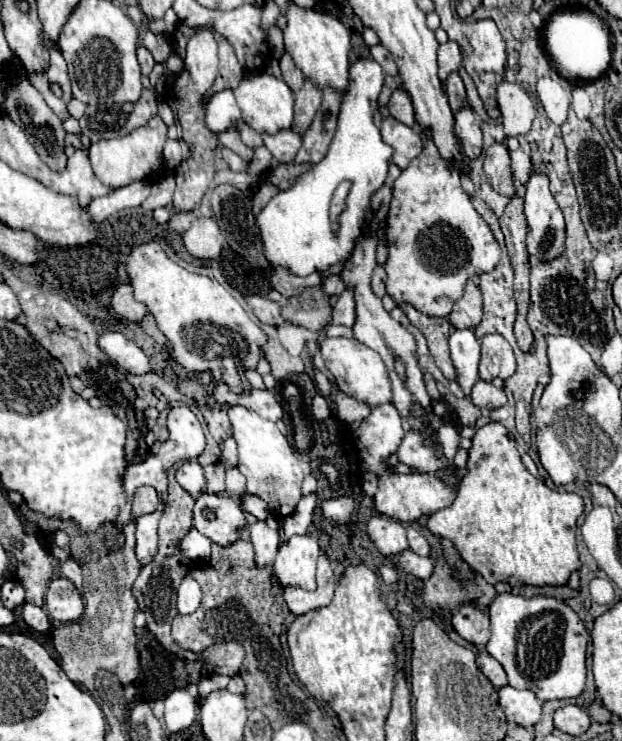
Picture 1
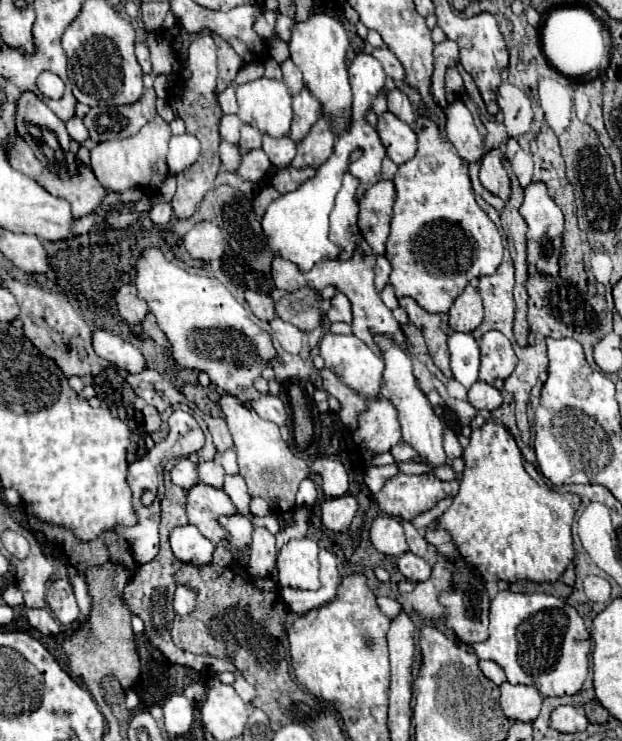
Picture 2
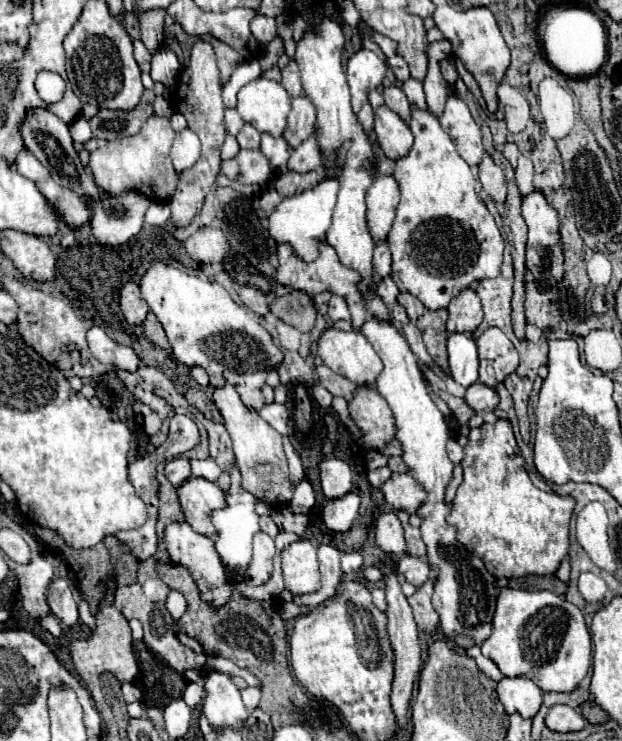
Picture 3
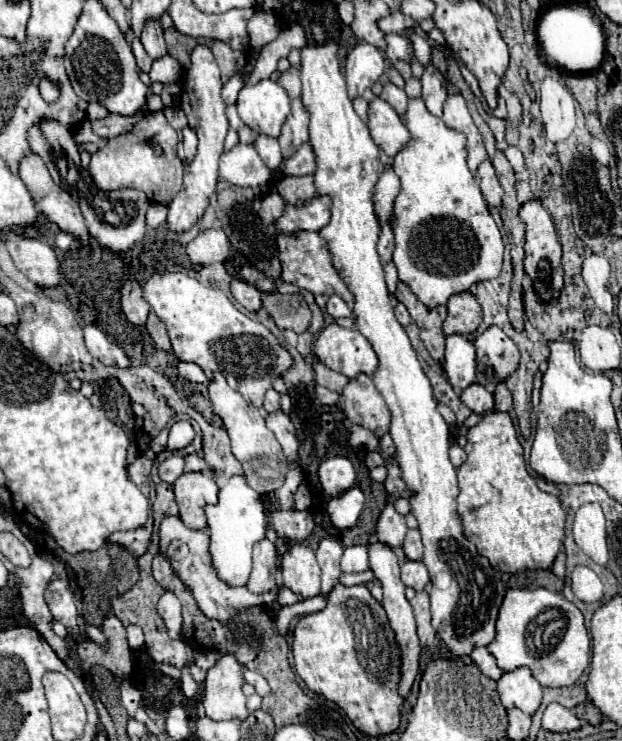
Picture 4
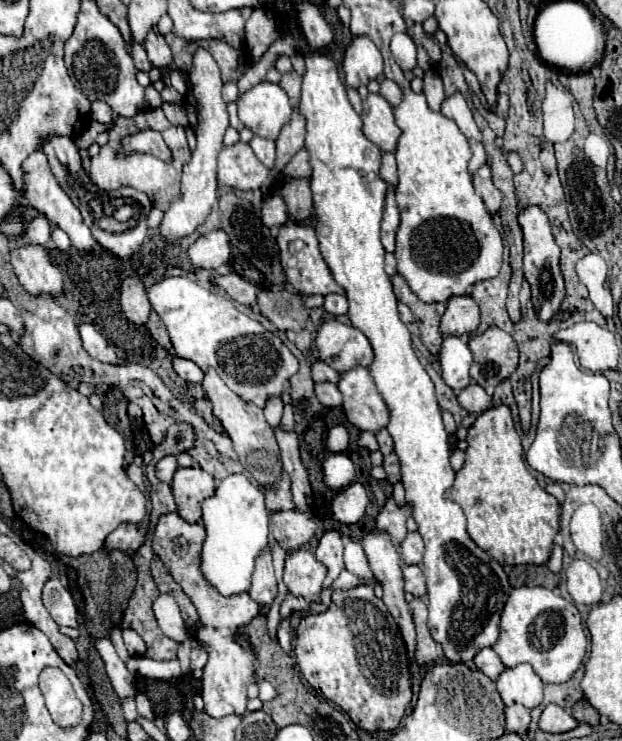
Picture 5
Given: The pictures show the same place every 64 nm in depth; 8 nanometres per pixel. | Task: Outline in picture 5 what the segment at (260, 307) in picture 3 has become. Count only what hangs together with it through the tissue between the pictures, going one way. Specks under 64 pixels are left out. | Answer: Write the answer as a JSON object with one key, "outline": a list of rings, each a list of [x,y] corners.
{"outline":[[[230,272],[226,276],[214,276],[210,282],[218,284],[230,298],[234,298],[236,302],[240,302],[244,306],[254,306],[256,304],[256,292],[258,292],[256,286],[240,274]]]}

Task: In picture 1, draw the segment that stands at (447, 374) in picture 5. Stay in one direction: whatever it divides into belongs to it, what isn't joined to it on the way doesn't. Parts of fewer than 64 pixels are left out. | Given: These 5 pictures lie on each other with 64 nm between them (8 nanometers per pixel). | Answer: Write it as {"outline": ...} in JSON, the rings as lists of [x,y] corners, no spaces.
{"outline":[[[452,330],[450,334],[450,354],[452,364],[456,368],[456,380],[470,394],[472,386],[478,378],[478,362],[480,362],[480,342],[472,330]]]}

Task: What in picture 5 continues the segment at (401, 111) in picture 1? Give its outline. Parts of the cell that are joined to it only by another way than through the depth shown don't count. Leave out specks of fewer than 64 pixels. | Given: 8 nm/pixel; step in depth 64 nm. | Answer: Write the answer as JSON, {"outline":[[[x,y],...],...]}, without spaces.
{"outline":[[[384,78],[384,80],[380,82],[380,94],[382,94],[392,106],[398,106],[398,104],[402,102],[402,90],[400,90],[400,86],[398,86],[394,80]]]}

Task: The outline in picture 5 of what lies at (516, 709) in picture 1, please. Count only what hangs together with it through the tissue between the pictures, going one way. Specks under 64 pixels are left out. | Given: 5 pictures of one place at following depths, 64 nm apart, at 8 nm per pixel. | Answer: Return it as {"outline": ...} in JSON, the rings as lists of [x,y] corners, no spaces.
{"outline":[[[518,664],[514,668],[504,668],[496,680],[498,692],[506,706],[522,704],[526,708],[536,708],[542,702],[542,680],[528,664]]]}

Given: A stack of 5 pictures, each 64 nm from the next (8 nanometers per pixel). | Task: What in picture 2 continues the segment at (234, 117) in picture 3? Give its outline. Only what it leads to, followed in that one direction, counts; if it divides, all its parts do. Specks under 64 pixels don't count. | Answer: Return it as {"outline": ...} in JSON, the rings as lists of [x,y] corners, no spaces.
{"outline":[[[224,114],[222,122],[220,122],[220,134],[222,134],[222,138],[228,140],[228,142],[232,142],[232,144],[238,144],[240,126],[242,126],[240,118],[232,118],[232,114]]]}

